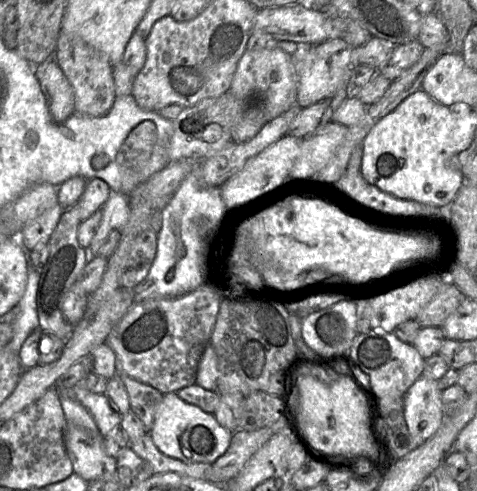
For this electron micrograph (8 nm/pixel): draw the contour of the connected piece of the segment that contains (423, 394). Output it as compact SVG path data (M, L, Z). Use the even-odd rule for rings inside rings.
M421 375L404 395L404 417L416 447L439 429L444 416L438 380Z

